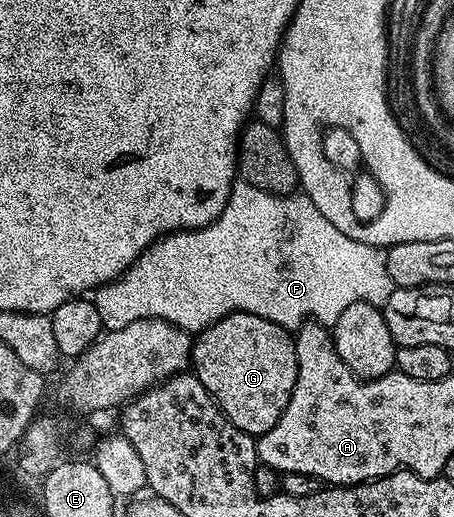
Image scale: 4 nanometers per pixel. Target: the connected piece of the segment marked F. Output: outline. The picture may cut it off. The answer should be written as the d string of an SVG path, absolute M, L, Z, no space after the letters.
M237 182L231 187L231 193L225 202L225 210L221 210L221 214L215 221L205 225L204 228L188 228L156 240L124 270L118 280L112 280L110 284L103 284L95 289L93 303L97 306L97 314L101 314L104 329L108 332L121 330L125 326L129 326L129 322L134 320L164 320L170 324L175 324L188 334L198 334L213 322L217 322L234 312L257 314L257 318L265 318L282 328L298 330L308 321L324 326L335 324L337 318L341 318L341 313L348 306L353 306L353 302L369 302L381 306L389 298L392 287L386 251L372 244L357 242L353 238L349 238L349 234L341 234L341 230L337 230L337 226L333 226L333 222L329 222L329 218L325 218L325 214L321 214L321 210L317 210L317 206L313 206L313 202L306 194L274 196L252 184Z

